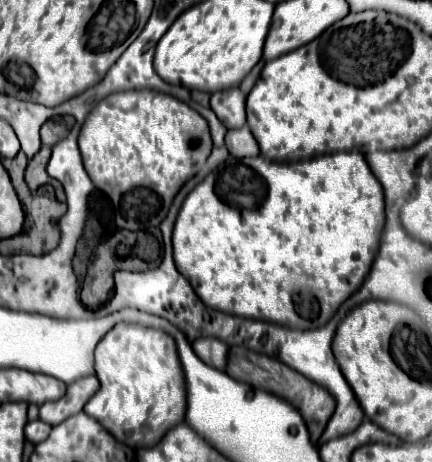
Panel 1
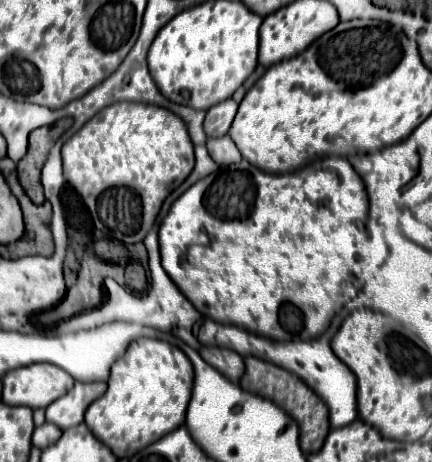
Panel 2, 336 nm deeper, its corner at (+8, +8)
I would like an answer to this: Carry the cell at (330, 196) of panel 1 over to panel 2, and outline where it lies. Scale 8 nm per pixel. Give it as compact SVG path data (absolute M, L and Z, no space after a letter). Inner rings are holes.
M332 156L322 158L318 162L312 162L304 166L298 172L292 174L268 174L258 170L256 166L242 160L240 164L220 168L218 172L206 176L204 180L190 186L170 208L168 216L164 218L160 226L160 256L162 256L162 268L170 276L170 280L180 288L180 292L194 304L194 308L222 324L234 324L238 328L244 328L246 332L270 338L270 340L310 340L322 334L328 326L334 314L342 308L342 274L350 274L350 264L356 260L356 252L368 244L366 234L366 218L368 218L368 196L364 192L364 182L360 176L356 176L356 170L350 166L346 158Z

